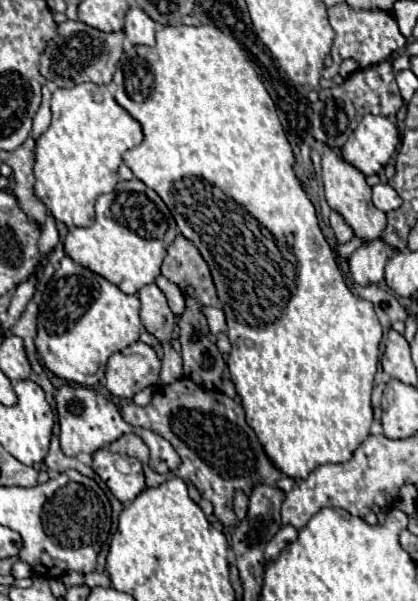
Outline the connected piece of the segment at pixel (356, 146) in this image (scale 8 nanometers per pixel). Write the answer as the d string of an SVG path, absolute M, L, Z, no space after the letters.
M367 114L353 136L341 148L341 158L355 166L361 174L377 174L393 156L399 144L397 126L391 118Z

